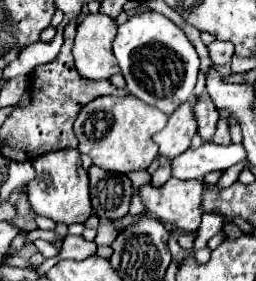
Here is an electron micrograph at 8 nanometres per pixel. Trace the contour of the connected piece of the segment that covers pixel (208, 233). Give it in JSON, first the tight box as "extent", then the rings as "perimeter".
{"extent":[182,214,223,263],"perimeter":[[[203,214],[201,226],[199,226],[199,230],[197,230],[197,240],[195,240],[195,244],[193,244],[193,251],[184,258],[182,263],[193,258],[197,250],[205,248],[207,242],[209,242],[221,228],[223,228],[223,218],[221,218],[219,214]]]}

